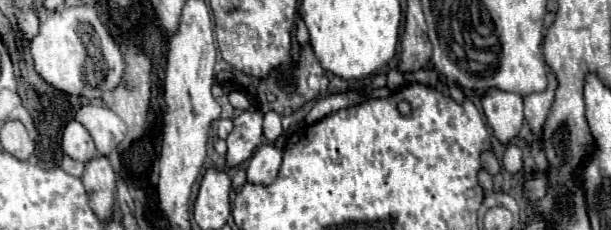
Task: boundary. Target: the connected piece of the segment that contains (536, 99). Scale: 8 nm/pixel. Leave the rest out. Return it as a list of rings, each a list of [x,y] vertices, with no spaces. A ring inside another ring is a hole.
[[[548,74],[548,88],[544,92],[530,94],[524,98],[524,116],[536,134],[542,132],[546,114],[554,102],[554,92],[556,92],[556,78],[552,74]]]

